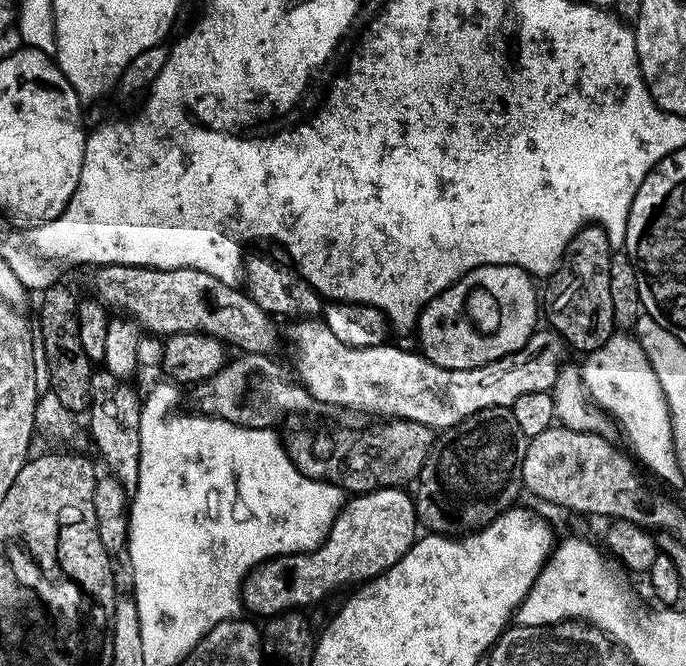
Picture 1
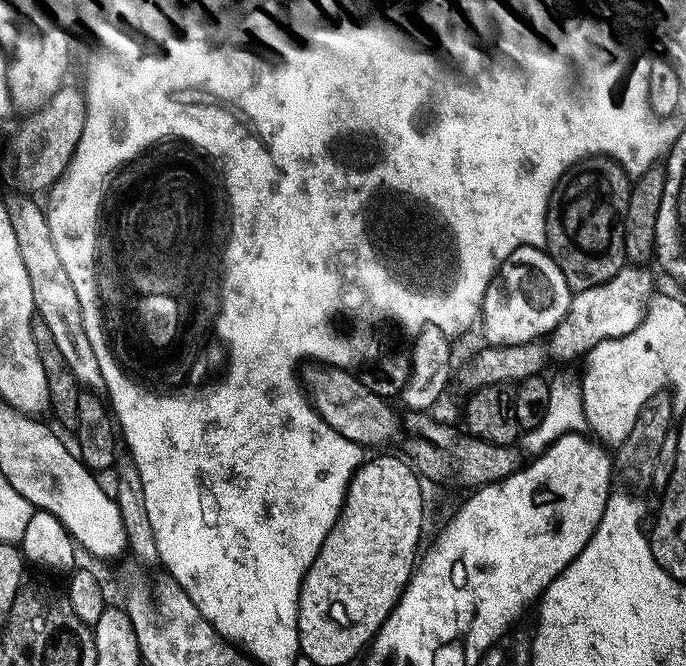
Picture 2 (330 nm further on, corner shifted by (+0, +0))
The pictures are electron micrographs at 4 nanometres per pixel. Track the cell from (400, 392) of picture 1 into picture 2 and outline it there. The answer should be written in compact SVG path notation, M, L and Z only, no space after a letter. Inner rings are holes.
M625 266L605 284L575 293L562 322L558 322L558 326L547 337L547 355L556 360L572 360L575 356L584 358L594 346L598 346L598 342L625 336L634 326L638 326L654 292L652 276L648 271L644 266Z

